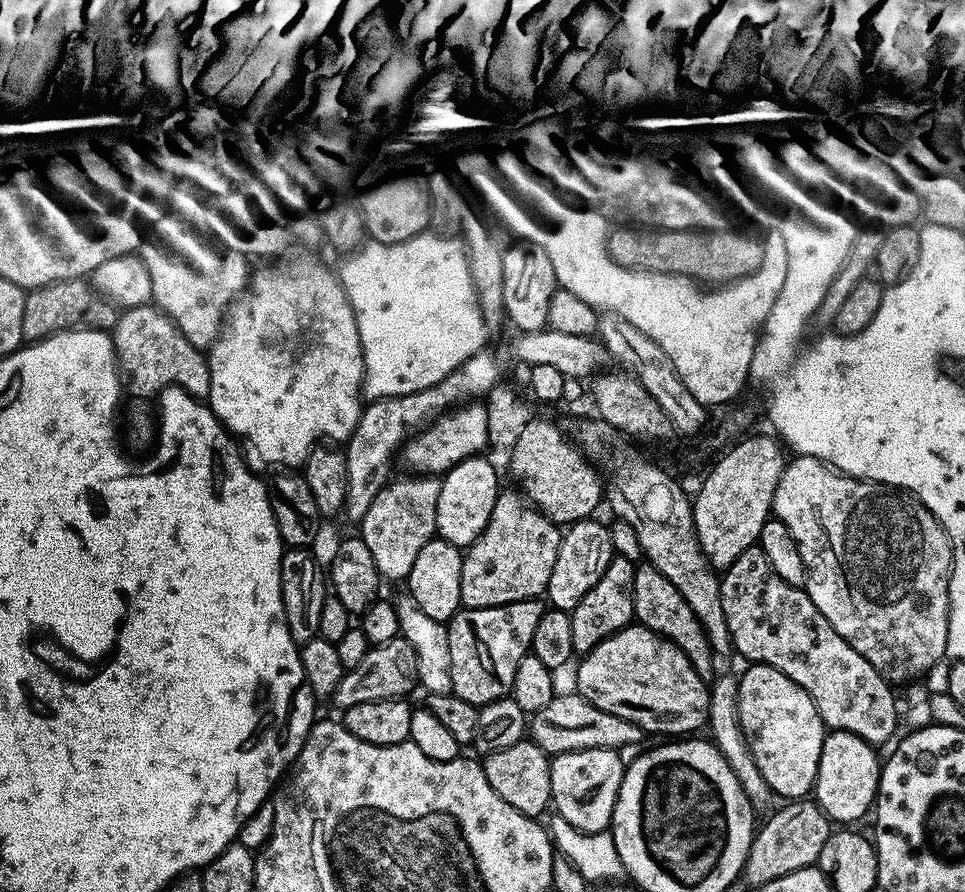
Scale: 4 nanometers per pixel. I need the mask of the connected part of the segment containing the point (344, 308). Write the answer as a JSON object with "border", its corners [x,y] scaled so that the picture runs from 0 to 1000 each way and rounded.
{"border":[[[298,285],[293,289],[287,290],[285,294],[278,294],[275,300],[269,300],[260,306],[259,309],[259,322],[250,327],[248,332],[241,336],[240,341],[237,343],[236,349],[234,351],[234,362],[229,367],[227,377],[224,378],[222,385],[220,385],[219,390],[215,391],[213,402],[216,406],[216,419],[218,422],[218,433],[216,434],[216,442],[213,445],[213,452],[217,457],[219,457],[220,463],[223,464],[224,470],[228,472],[229,476],[241,490],[250,491],[249,489],[254,489],[255,492],[261,497],[261,502],[265,506],[265,511],[270,516],[274,520],[287,520],[287,526],[290,527],[307,527],[312,524],[315,519],[315,515],[319,512],[321,508],[323,508],[323,503],[328,501],[333,497],[332,488],[336,488],[340,496],[359,496],[366,487],[367,482],[371,478],[371,473],[373,472],[373,463],[375,461],[375,452],[373,453],[373,448],[375,450],[375,436],[377,434],[377,398],[375,397],[375,388],[373,387],[373,380],[371,379],[371,365],[369,364],[369,358],[367,357],[367,352],[365,351],[365,344],[363,343],[363,339],[359,334],[359,330],[356,328],[356,322],[353,321],[352,315],[350,313],[349,306],[347,304],[344,305],[339,300],[336,296],[331,296],[330,293],[326,291],[323,287],[307,287],[308,285]]]}

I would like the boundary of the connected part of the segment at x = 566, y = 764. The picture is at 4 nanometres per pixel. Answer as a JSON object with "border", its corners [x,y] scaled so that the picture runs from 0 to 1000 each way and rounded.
{"border":[[[604,839],[598,843],[581,843],[571,849],[570,881],[575,914],[581,915],[591,926],[604,933],[624,933],[634,923],[636,904],[642,889],[642,878],[647,871],[648,853],[642,853],[644,844],[636,839]]]}

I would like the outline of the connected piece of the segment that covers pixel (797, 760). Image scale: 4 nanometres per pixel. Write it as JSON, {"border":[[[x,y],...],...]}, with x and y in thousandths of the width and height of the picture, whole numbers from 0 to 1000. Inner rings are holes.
{"border":[[[779,744],[766,759],[766,814],[788,864],[788,874],[812,895],[833,895],[845,885],[856,817],[839,778],[796,744]]]}

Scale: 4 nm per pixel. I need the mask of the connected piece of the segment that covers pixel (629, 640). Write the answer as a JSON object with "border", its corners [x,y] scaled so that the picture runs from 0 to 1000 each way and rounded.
{"border":[[[652,702],[628,715],[616,729],[604,732],[601,746],[597,749],[596,775],[611,786],[620,796],[628,796],[628,800],[640,800],[640,805],[649,805],[649,809],[659,812],[668,822],[689,821],[692,827],[709,827],[721,823],[731,815],[734,806],[735,768],[721,754],[721,749],[707,733],[703,723],[696,722],[675,709],[670,702]]]}

